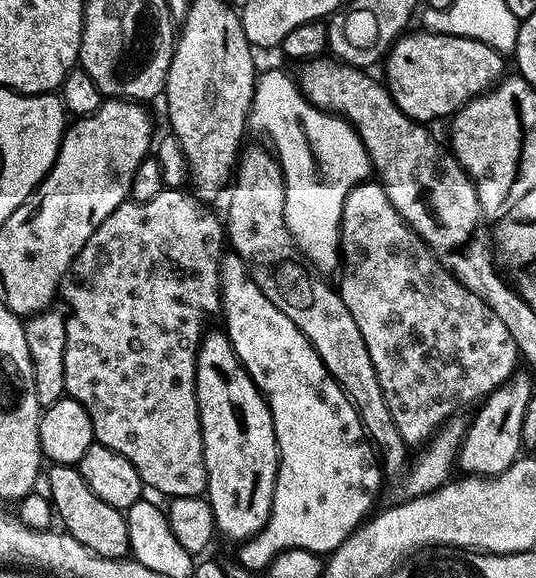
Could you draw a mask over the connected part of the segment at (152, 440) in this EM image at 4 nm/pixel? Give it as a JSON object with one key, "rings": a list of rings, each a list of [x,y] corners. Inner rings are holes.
{"rings":[[[166,190],[153,198],[151,202],[127,202],[119,206],[119,210],[105,223],[101,231],[93,238],[91,247],[82,255],[76,269],[77,285],[73,288],[73,297],[69,304],[73,312],[67,322],[67,350],[65,354],[65,391],[68,399],[79,402],[83,410],[91,418],[94,441],[107,450],[115,450],[115,454],[123,454],[135,470],[139,470],[139,478],[143,478],[146,489],[158,492],[161,496],[174,500],[204,497],[209,491],[207,482],[207,466],[205,465],[205,447],[203,446],[203,430],[201,415],[197,401],[197,352],[201,349],[203,327],[201,319],[208,312],[221,312],[223,308],[223,261],[227,250],[227,228],[210,207],[202,204],[196,195],[185,190]]]}

